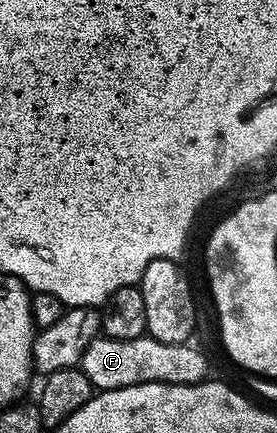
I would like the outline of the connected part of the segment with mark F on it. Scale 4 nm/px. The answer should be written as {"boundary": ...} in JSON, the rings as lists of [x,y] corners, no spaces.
{"boundary":[[[99,335],[94,341],[89,343],[88,349],[85,350],[83,355],[83,360],[81,362],[81,368],[92,385],[96,390],[102,391],[105,389],[120,389],[121,387],[129,387],[130,385],[140,385],[141,383],[165,383],[166,385],[199,385],[202,381],[208,380],[209,373],[207,373],[207,357],[202,353],[199,349],[194,349],[194,344],[184,343],[182,345],[178,345],[177,343],[161,343],[157,340],[157,338],[152,337],[150,335],[144,335],[142,337],[138,337],[137,339],[113,339],[112,337],[105,337]]]}

